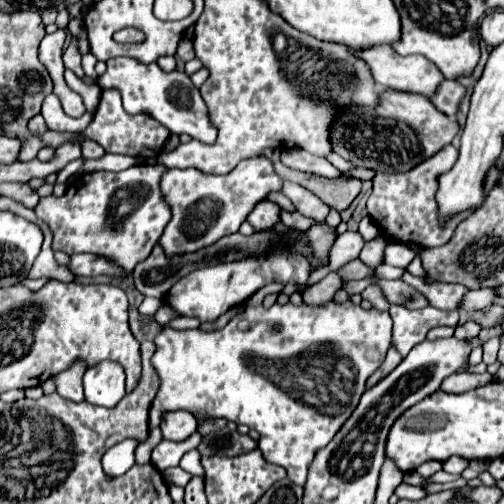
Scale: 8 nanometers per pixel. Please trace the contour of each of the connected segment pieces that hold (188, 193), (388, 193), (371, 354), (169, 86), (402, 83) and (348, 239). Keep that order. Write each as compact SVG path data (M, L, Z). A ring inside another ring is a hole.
M262 156L242 160L228 174L202 174L194 168L170 168L160 180L160 192L172 212L172 220L160 236L160 246L168 256L172 256L196 252L208 244L214 244L216 240L238 232L242 222L248 218L248 212L252 212L260 200L266 200L270 192L278 192L280 188L280 176L274 172L272 162Z
M450 144L442 148L436 156L420 162L410 172L394 172L394 174L376 174L372 184L374 190L368 198L368 214L372 220L380 226L380 230L394 242L402 244L416 244L422 248L434 248L440 244L446 244L454 228L468 216L456 216L446 222L444 228L438 224L438 208L436 208L436 190L438 190L438 178L448 172L454 162L458 160L458 150Z
M334 300L322 304L322 306L312 306L312 304L274 304L272 308L264 308L264 306L246 306L240 314L236 314L224 328L220 330L210 330L210 332L204 332L204 330L174 330L174 328L162 328L156 338L154 338L154 344L156 344L156 352L152 356L152 366L154 370L158 372L158 378L160 378L160 387L154 398L152 406L149 410L149 428L155 428L160 425L162 415L171 410L188 410L192 412L196 418L226 418L230 422L236 422L236 424L246 424L248 428L256 430L262 438L262 454L264 454L264 460L270 460L272 464L278 464L282 468L286 468L288 472L288 480L292 480L294 484L304 484L306 476L308 476L308 466L316 454L316 450L324 448L332 436L340 430L340 424L344 424L344 420L348 420L348 416L352 414L352 408L356 408L360 396L364 394L366 390L366 380L368 376L384 362L386 358L386 352L392 344L392 318L388 312L382 312L382 310L376 310L376 308L370 308L370 310L364 310L362 306L356 306L352 304L350 300L346 300L344 304L336 304ZM256 360L262 360L262 370L258 368ZM268 376L278 376L278 386L268 378Z
M112 58L106 62L108 70L100 76L98 86L100 88L116 88L122 92L124 110L130 114L148 112L152 118L156 118L160 124L164 124L172 134L188 134L190 138L214 144L216 142L216 126L208 120L208 108L198 92L198 88L192 84L192 80L184 72L162 72L158 64L140 64L132 58Z
M382 44L376 48L364 48L364 50L350 50L356 58L368 62L368 68L372 72L372 78L376 84L392 90L404 90L412 94L422 94L422 96L432 96L438 88L438 84L444 80L444 76L438 72L438 68L426 60L424 56L398 56L392 46Z
M344 232L344 234L340 234L338 240L332 244L330 264L313 272L308 280L308 284L316 284L328 273L336 272L336 268L340 268L340 266L348 264L350 260L358 258L362 246L364 246L364 240L362 240L362 236L358 232Z

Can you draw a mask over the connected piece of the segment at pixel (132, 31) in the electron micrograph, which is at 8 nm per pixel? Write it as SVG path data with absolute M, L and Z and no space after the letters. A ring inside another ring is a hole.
M124 28L124 30L120 30L120 42L136 44L140 40L144 40L144 34L140 30L136 30L136 28Z

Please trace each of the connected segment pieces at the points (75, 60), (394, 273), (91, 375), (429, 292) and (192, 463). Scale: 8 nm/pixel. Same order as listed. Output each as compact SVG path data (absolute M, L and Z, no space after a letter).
M72 40L70 46L68 46L68 50L64 52L64 66L70 68L78 78L82 78L80 60L82 60L82 56L80 56L80 52L78 52L78 44L76 44L76 40Z
M382 264L378 266L374 271L374 276L376 278L384 279L400 279L403 274L402 268L388 266L387 264Z
M102 362L84 374L86 402L96 406L114 408L126 396L126 374L116 362Z
M408 272L404 274L402 280L406 284L412 284L418 292L422 292L430 300L430 306L440 310L458 310L462 296L468 292L468 288L464 288L462 284L446 284L446 282L426 284L424 278L416 278Z
M190 450L188 454L184 454L182 460L180 460L180 466L182 466L184 470L188 470L190 474L194 474L194 476L204 476L204 468L202 468L202 464L200 464L200 454L198 454L196 450Z

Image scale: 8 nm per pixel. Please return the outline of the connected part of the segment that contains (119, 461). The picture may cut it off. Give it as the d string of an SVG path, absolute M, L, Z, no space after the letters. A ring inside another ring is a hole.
M122 440L120 444L112 446L110 450L106 450L106 454L102 456L102 468L104 474L110 478L122 476L124 472L128 472L128 468L134 466L134 450L140 442L138 440Z

